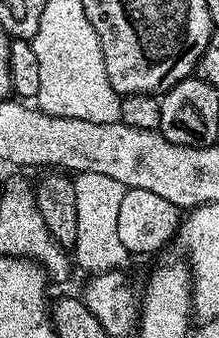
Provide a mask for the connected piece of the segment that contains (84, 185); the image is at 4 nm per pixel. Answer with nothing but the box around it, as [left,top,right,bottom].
[72,172,130,275]

